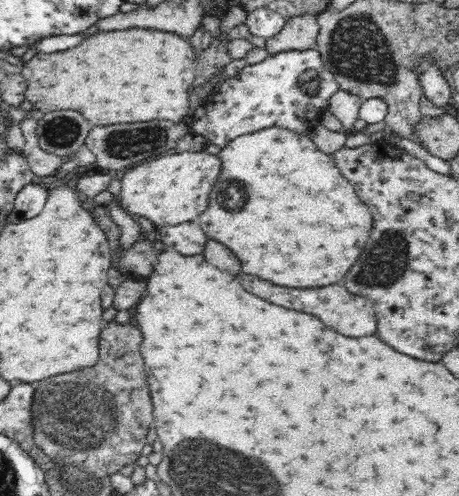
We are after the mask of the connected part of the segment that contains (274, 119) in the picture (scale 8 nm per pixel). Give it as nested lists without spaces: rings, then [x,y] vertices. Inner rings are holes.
[[[290,49],[289,51],[282,51],[278,54],[270,55],[256,64],[246,64],[235,77],[230,77],[223,81],[220,88],[218,88],[218,92],[210,93],[204,98],[205,114],[202,118],[194,120],[189,126],[189,130],[192,135],[200,134],[200,136],[208,140],[207,142],[216,144],[216,146],[221,148],[239,136],[262,130],[262,128],[286,128],[296,133],[304,134],[312,124],[317,124],[318,119],[320,122],[321,115],[329,106],[328,100],[339,90],[339,85],[334,75],[324,68],[318,49]],[[306,70],[316,70],[316,80],[318,80],[320,90],[316,90],[312,94],[306,94],[306,90],[302,90],[306,86],[304,86],[304,82],[300,82],[300,76],[304,76]]]

